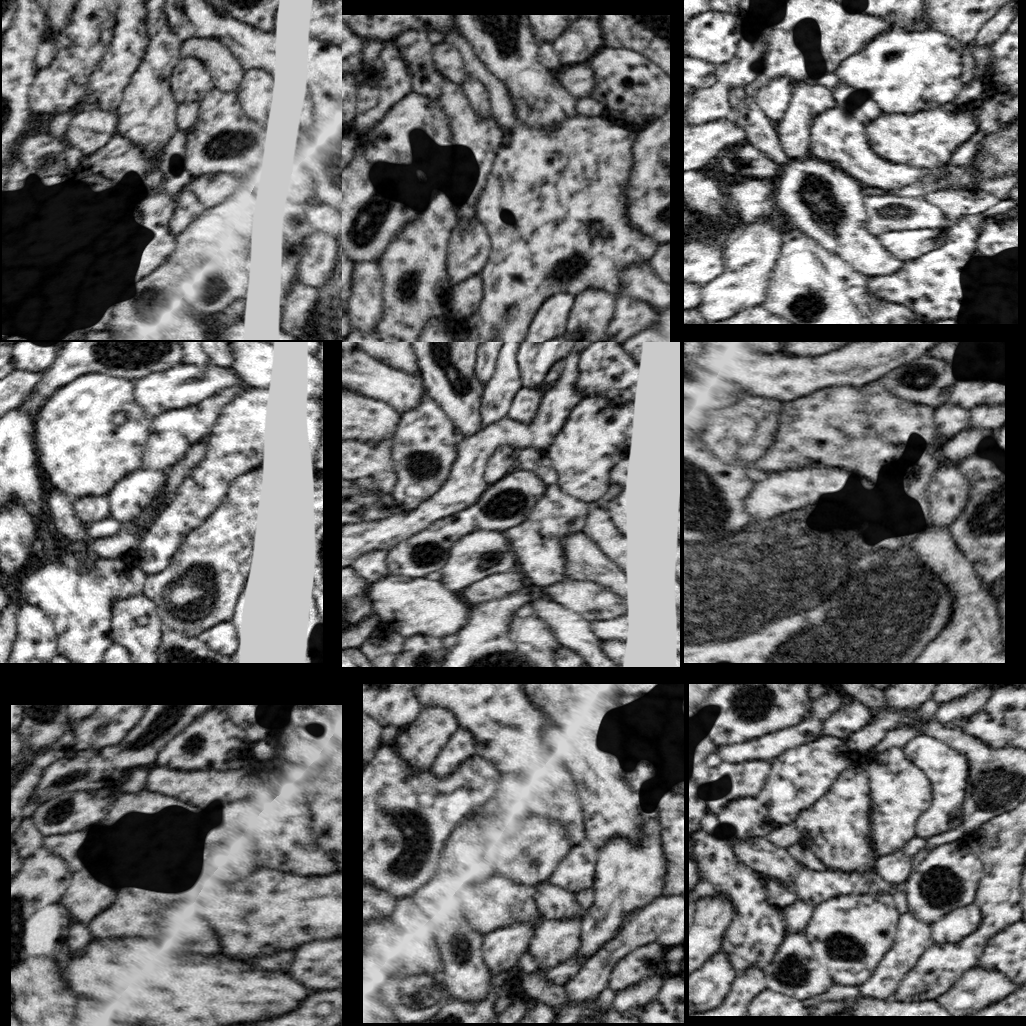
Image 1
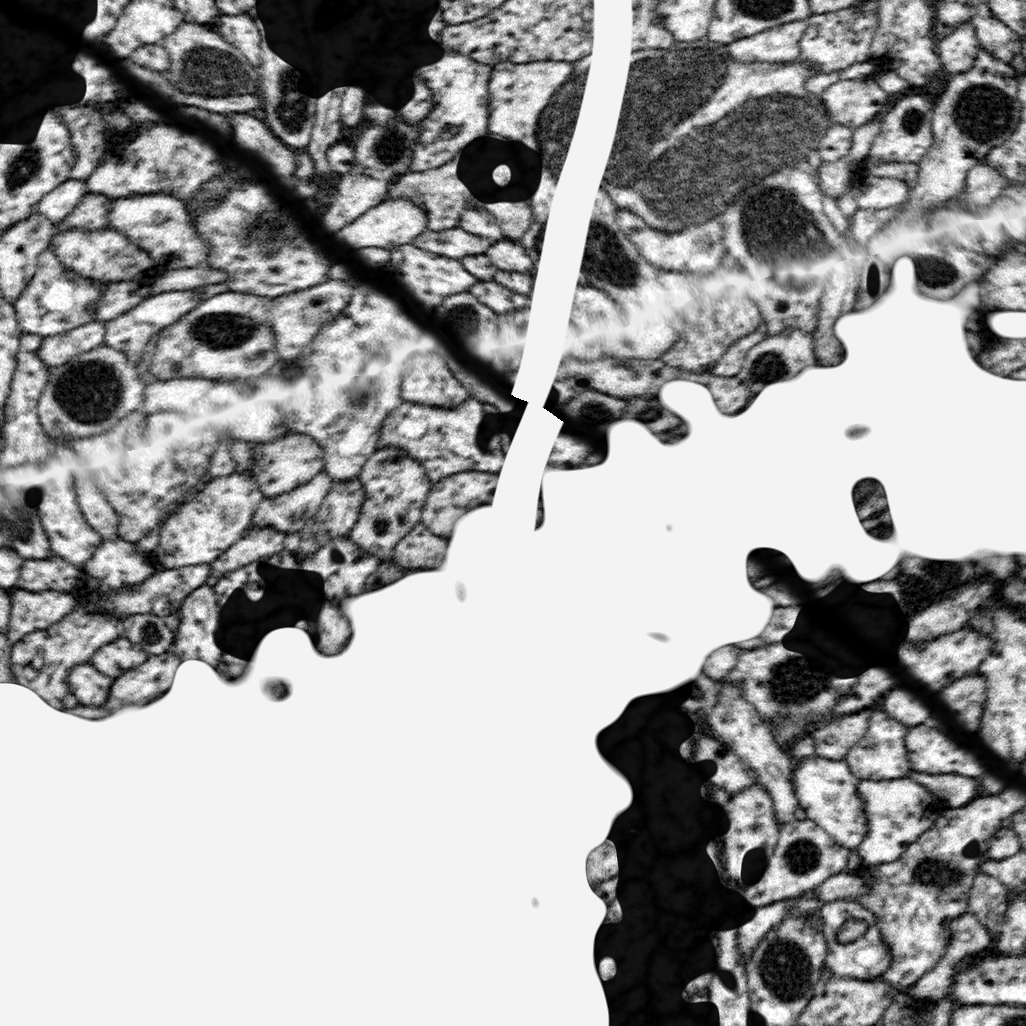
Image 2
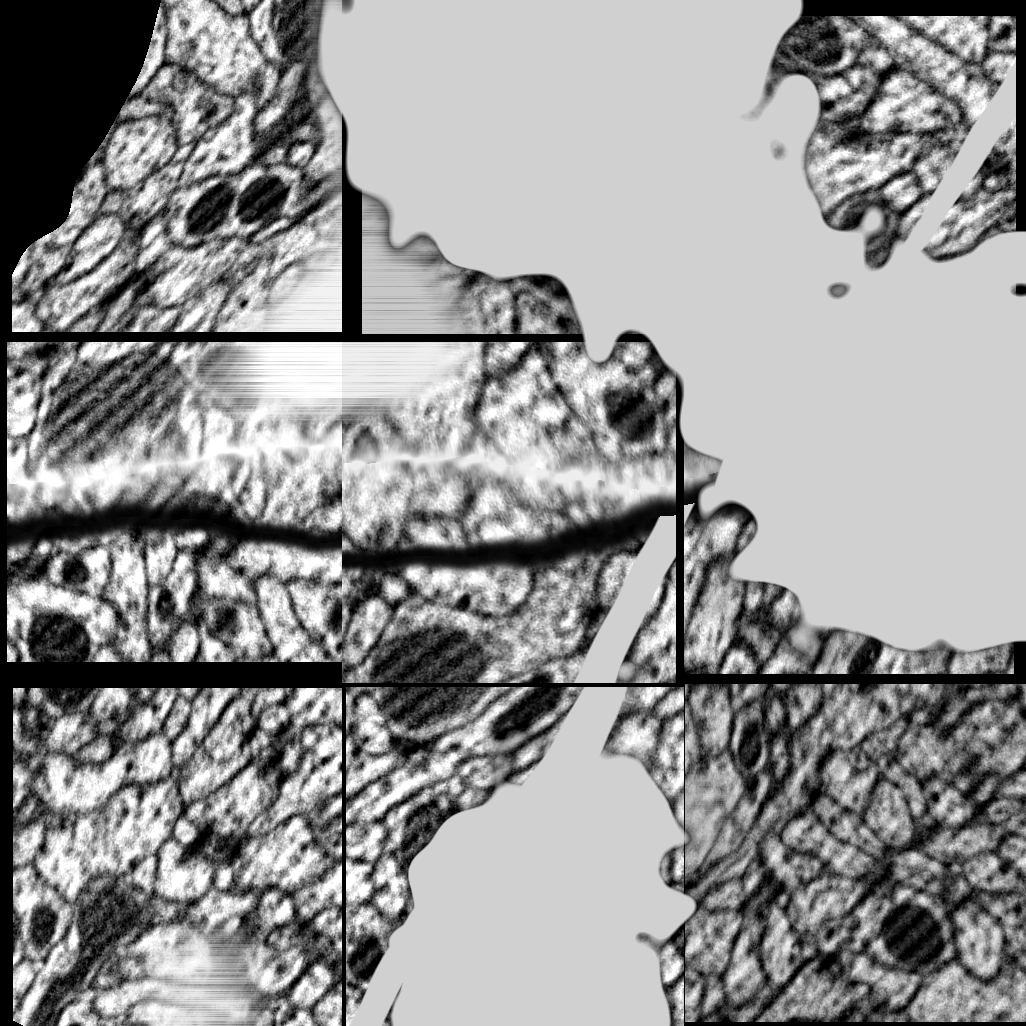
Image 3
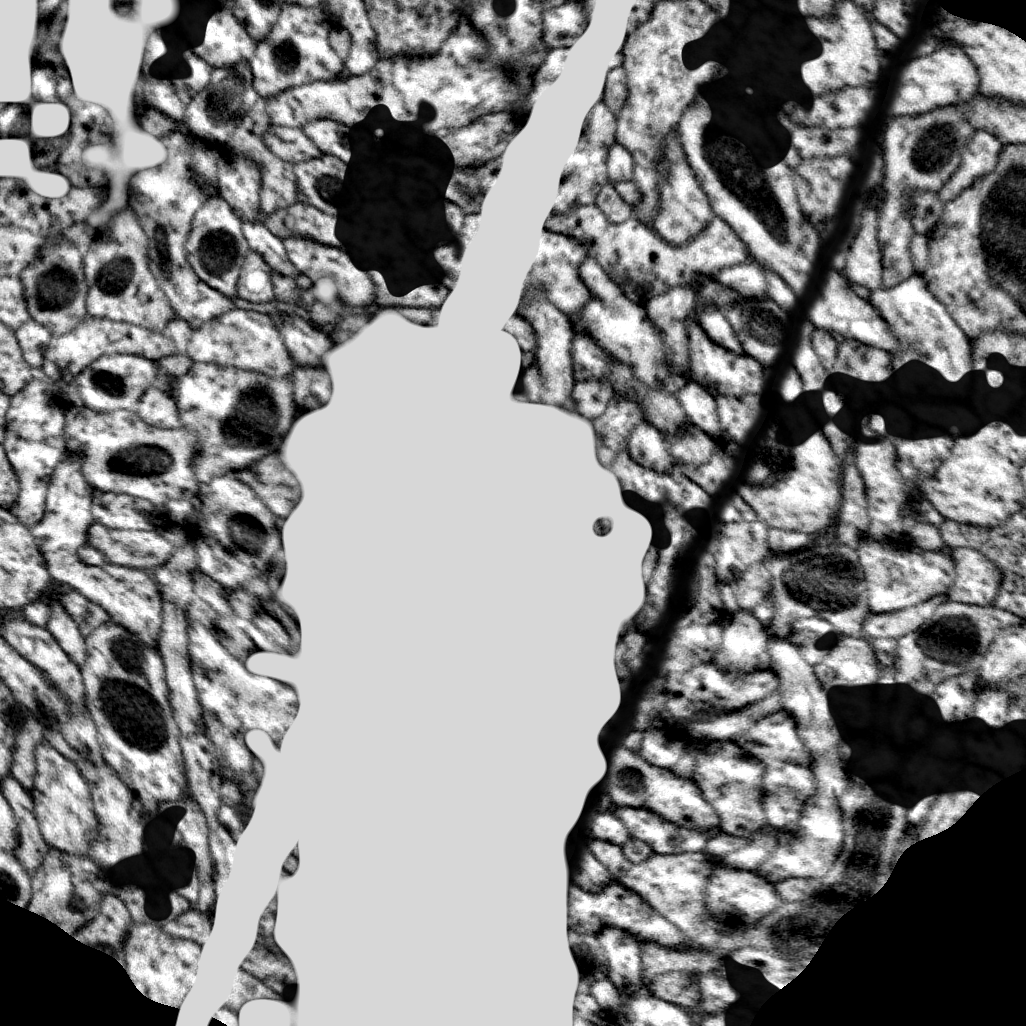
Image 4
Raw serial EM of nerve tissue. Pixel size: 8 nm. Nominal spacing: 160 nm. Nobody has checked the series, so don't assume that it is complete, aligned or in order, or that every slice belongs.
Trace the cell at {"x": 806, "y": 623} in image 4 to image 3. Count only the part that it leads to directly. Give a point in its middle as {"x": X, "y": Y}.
{"x": 367, "y": 841}

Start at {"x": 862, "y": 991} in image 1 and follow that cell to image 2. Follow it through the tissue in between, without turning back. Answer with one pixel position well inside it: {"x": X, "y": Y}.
{"x": 130, "y": 331}

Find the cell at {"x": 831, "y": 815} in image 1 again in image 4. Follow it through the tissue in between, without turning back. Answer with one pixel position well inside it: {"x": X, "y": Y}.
{"x": 119, "y": 284}

